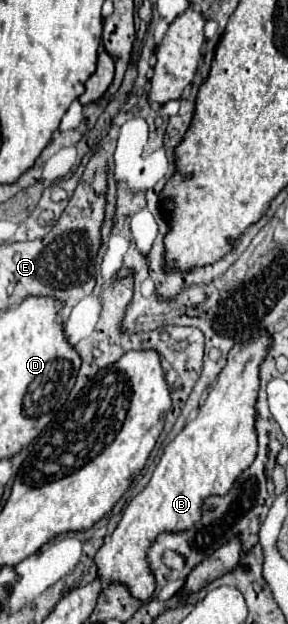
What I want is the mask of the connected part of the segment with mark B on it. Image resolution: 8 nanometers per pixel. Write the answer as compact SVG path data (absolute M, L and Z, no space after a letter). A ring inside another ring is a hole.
M256 332L248 344L236 344L228 354L228 364L220 372L216 386L208 392L196 418L166 446L148 486L132 498L126 506L116 530L104 538L102 548L94 556L100 582L120 582L130 594L148 602L154 594L156 582L148 566L148 548L162 532L190 530L202 518L202 504L208 496L224 496L236 478L256 458L256 398L258 398L258 370L270 346L270 334Z

